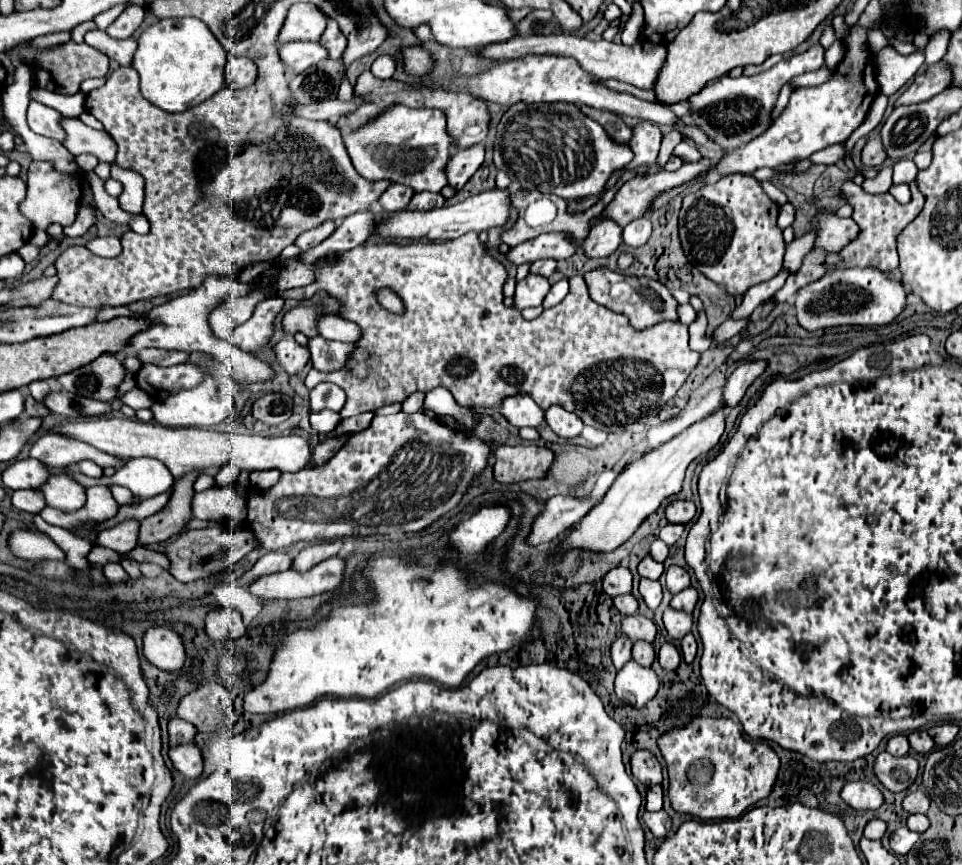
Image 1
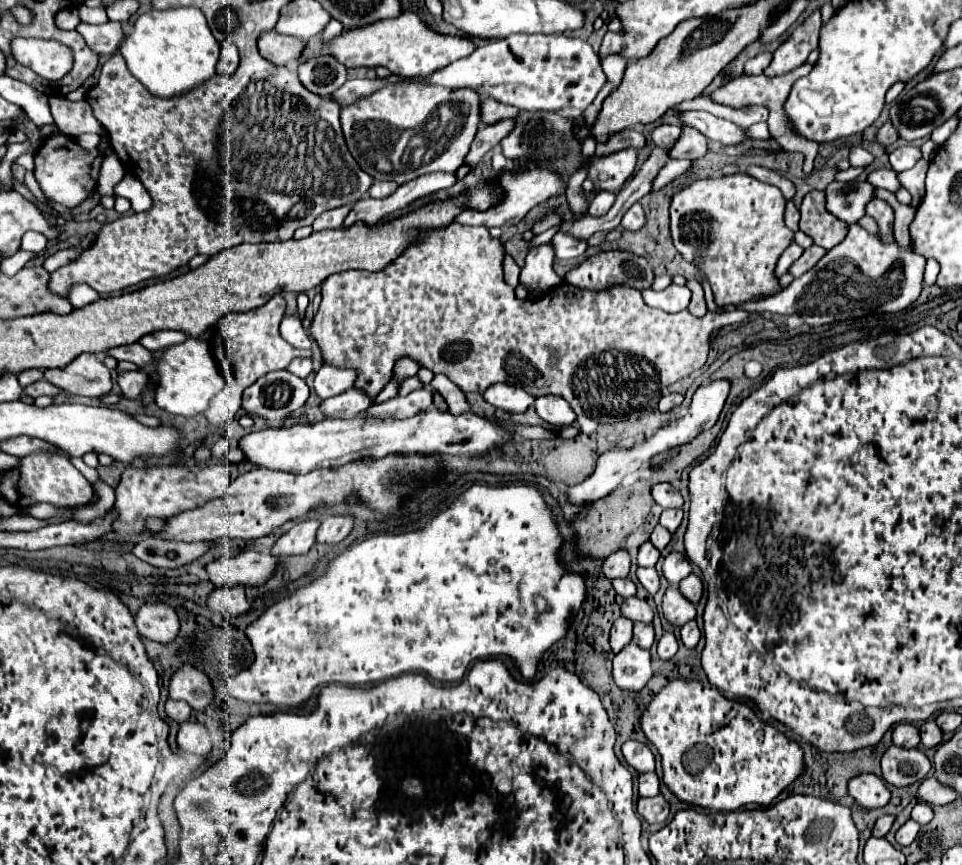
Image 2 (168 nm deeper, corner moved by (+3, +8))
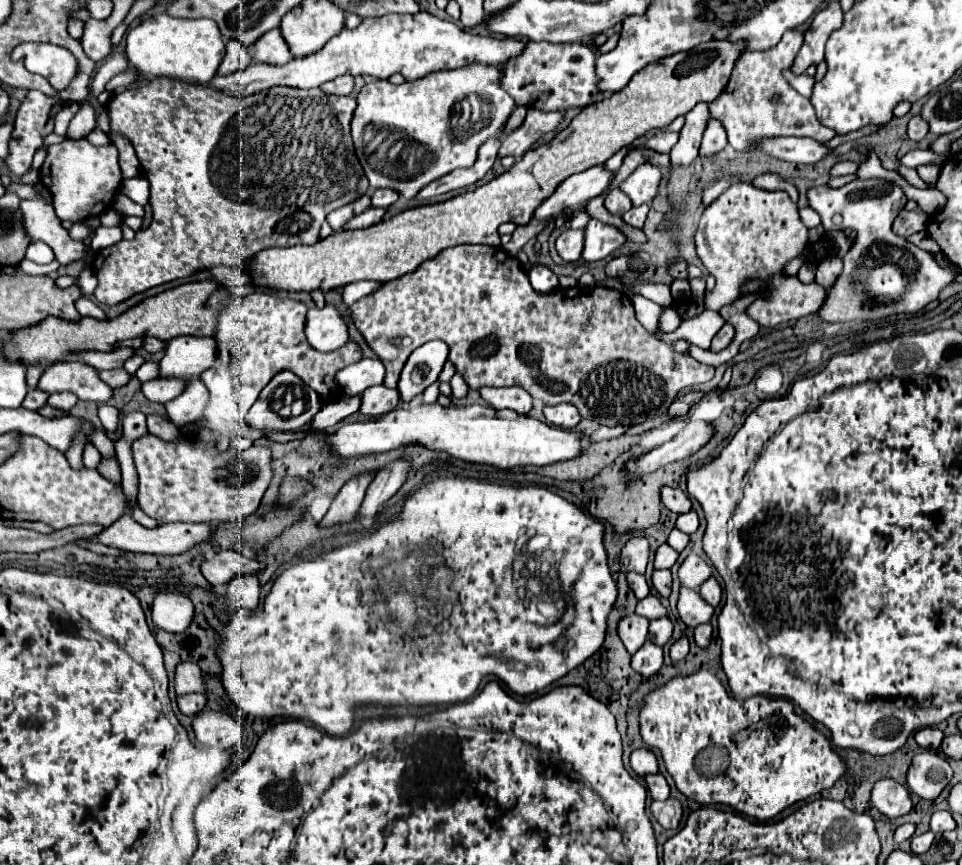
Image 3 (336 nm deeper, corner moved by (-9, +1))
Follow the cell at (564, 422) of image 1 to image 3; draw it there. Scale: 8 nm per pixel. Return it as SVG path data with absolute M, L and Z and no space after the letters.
M560 403L560 405L548 405L544 407L544 417L550 425L554 427L562 427L562 429L572 429L580 423L580 413L574 405L570 403Z

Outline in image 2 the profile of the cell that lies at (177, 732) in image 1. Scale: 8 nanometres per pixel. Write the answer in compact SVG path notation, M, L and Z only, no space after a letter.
M168 698L168 702L166 702L166 714L168 714L172 720L176 720L176 722L184 722L184 720L190 718L192 708L188 706L188 702Z

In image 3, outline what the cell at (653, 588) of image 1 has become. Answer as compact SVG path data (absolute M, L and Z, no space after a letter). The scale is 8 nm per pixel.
M654 571L654 575L652 575L652 585L654 585L654 589L656 589L662 597L668 597L668 595L670 595L670 585L672 585L670 571Z

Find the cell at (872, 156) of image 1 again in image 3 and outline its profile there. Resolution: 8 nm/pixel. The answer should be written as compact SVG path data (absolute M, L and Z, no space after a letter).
M916 115L916 117L912 117L910 119L910 123L908 123L908 139L912 139L912 141L920 141L926 133L928 133L928 129L926 129L928 125L926 125L926 121L922 121L920 119L920 115Z

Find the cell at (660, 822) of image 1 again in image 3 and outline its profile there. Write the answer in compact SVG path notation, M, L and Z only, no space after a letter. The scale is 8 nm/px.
M670 797L666 801L652 801L650 811L664 829L678 829L682 819L682 805L676 799Z

